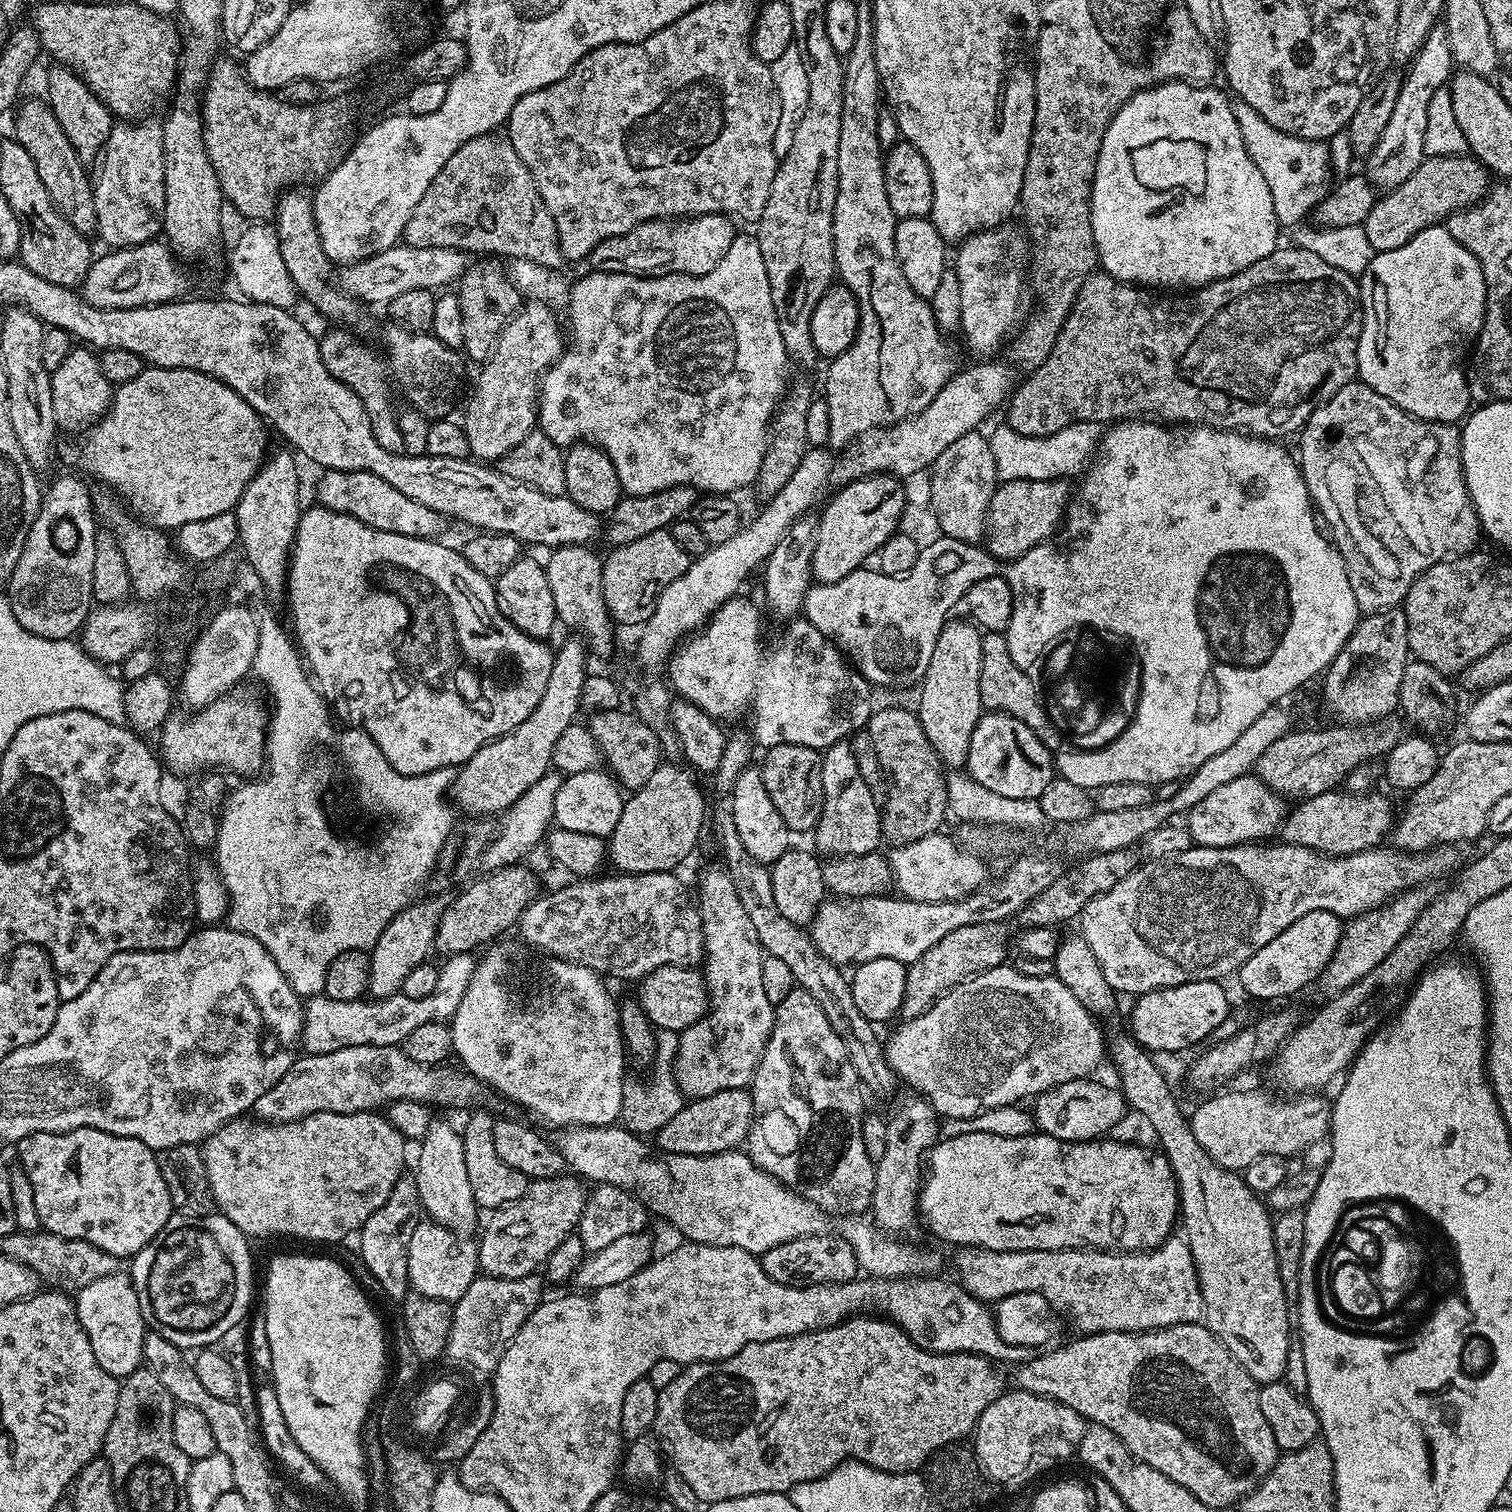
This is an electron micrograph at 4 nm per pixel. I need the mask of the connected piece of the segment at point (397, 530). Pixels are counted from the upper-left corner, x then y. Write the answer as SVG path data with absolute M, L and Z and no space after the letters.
M333 472L323 473L324 477L316 484L316 496L319 507L329 508L331 512L346 514L350 518L358 518L366 526L374 530L386 530L394 534L417 536L423 540L439 537L446 524L446 518L438 514L438 510L430 510L430 506L422 506L422 502L414 502L406 498L406 494L394 490L378 474L369 472Z

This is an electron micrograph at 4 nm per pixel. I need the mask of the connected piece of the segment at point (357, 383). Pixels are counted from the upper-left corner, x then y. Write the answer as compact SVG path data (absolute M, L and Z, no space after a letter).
M336 326L325 336L319 337L320 353L322 362L326 362L326 370L334 374L348 388L353 388L358 394L358 398L366 406L369 416L372 417L373 425L380 437L380 443L386 450L400 452L400 431L396 429L394 411L388 405L388 380L384 377L384 364L363 344L361 337L357 333L343 327Z

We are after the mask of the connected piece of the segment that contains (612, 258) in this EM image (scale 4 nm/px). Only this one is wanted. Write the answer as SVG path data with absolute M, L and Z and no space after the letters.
M718 212L675 220L651 220L594 246L587 263L593 272L625 272L631 276L663 276L669 272L681 272L684 276L710 274L726 258L726 250L730 250L730 242L738 234L735 226L729 217Z

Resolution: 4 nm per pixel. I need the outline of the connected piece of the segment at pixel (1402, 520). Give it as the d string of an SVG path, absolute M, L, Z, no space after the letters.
M1359 379L1350 381L1346 386L1342 386L1342 390L1334 393L1326 403L1319 404L1314 410L1314 414L1310 414L1310 418L1304 423L1298 436L1300 439L1300 452L1298 451L1300 473L1304 475L1315 511L1325 525L1328 523L1332 527L1330 539L1340 551L1341 558L1344 559L1346 574L1350 578L1350 590L1354 590L1354 598L1358 602L1361 613L1385 612L1387 608L1397 607L1403 601L1413 582L1426 569L1434 566L1439 560L1463 556L1473 551L1479 545L1476 543L1482 540L1480 519L1472 505L1468 488L1464 485L1464 467L1460 457L1460 434L1461 429L1456 424L1443 424L1414 418L1409 412L1403 412L1401 408L1394 406L1394 402L1390 402L1390 398L1382 398L1382 394L1378 394Z

